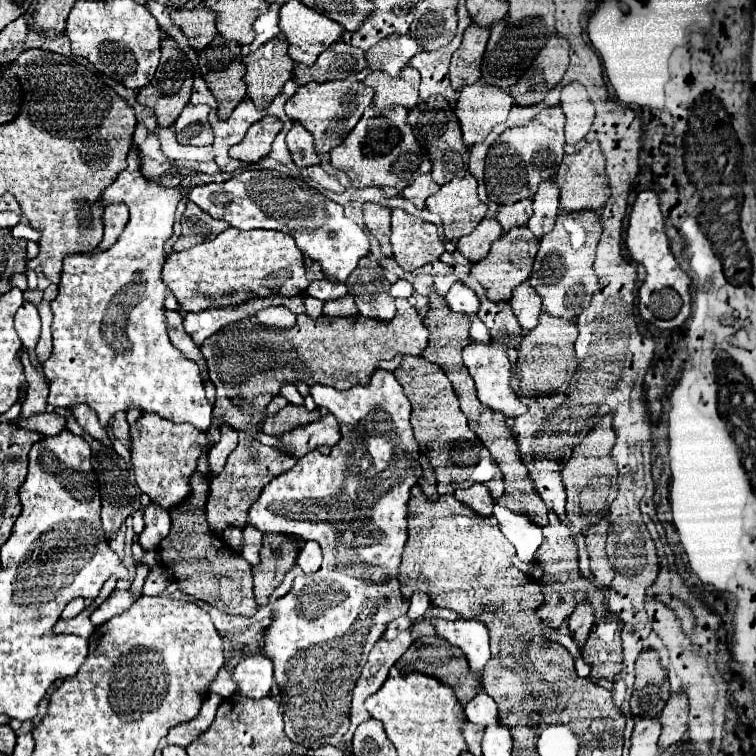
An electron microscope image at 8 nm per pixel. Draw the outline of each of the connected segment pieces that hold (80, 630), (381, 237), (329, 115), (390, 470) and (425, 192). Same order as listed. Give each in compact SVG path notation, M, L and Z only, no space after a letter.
M86 608L80 616L72 618L72 620L60 620L56 624L56 632L58 634L76 634L82 638L90 638L90 634L94 632L94 624L90 622L90 614L94 608Z
M366 202L362 206L362 212L364 212L366 228L380 242L382 252L386 256L392 256L392 246L390 246L390 208Z
M350 76L346 80L330 80L322 84L308 82L300 86L296 94L286 102L284 110L294 122L302 124L314 136L316 152L326 154L334 146L338 146L348 136L348 132L358 124L362 112L372 104L372 98L374 90L360 82L356 76Z
M376 370L370 384L368 386L352 386L344 392L334 390L334 388L326 388L326 386L312 386L310 394L314 398L316 404L320 404L320 408L328 408L332 414L336 414L342 430L342 440L332 448L330 456L322 457L318 450L308 452L306 456L298 459L298 462L288 472L280 474L280 478L274 478L260 494L260 498L252 504L250 510L250 524L256 526L262 532L276 532L276 534L292 534L292 536L300 536L300 538L308 538L308 540L316 540L322 548L322 554L326 558L326 564L322 564L322 568L310 576L302 576L302 580L294 580L292 590L280 598L274 604L274 620L270 624L270 628L264 634L264 648L262 654L268 654L274 662L274 680L278 682L280 690L282 690L282 710L284 710L284 724L286 724L286 736L304 746L304 748L320 748L322 744L332 744L338 748L346 748L342 744L342 736L344 732L348 732L348 710L350 710L350 700L352 700L352 690L356 684L356 678L360 676L360 668L364 666L364 662L368 660L368 652L372 650L374 642L386 632L386 626L404 616L408 612L410 600L406 600L400 592L400 582L398 582L398 566L400 566L400 558L402 558L402 550L404 550L404 542L408 540L408 500L410 500L410 490L412 486L420 480L422 476L422 466L420 466L420 446L414 440L412 434L412 426L410 426L410 400L406 398L400 382L394 378L392 372L386 370Z
M422 174L410 186L406 186L402 194L404 194L404 198L412 200L418 208L424 208L426 206L426 198L430 194L434 194L436 190L440 190L440 186L432 180L432 176L430 174Z

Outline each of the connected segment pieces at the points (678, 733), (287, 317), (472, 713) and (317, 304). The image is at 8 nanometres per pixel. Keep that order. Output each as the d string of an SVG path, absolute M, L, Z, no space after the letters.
M676 690L670 694L660 722L662 722L662 736L660 736L660 750L666 750L674 742L678 742L688 730L688 696L684 690Z
M270 306L256 314L258 322L264 326L278 326L278 328L292 328L296 324L296 314L292 314L284 306Z
M480 688L480 692L464 706L464 712L466 712L466 718L476 724L498 722L496 702L484 692L484 688Z
M308 296L308 298L304 298L304 306L306 306L306 314L308 314L308 316L318 318L318 316L322 315L324 301Z

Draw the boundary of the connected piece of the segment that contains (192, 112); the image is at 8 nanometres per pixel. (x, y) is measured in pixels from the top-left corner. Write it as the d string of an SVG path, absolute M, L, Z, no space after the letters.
M188 104L180 118L174 122L178 142L192 144L192 146L208 146L214 142L214 132L208 122L210 106L206 104Z

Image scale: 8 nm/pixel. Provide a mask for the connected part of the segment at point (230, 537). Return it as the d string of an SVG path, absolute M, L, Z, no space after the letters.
M240 528L224 530L222 538L224 538L226 544L230 544L230 548L232 548L236 554L240 554L240 550L242 550L242 530L240 530Z

